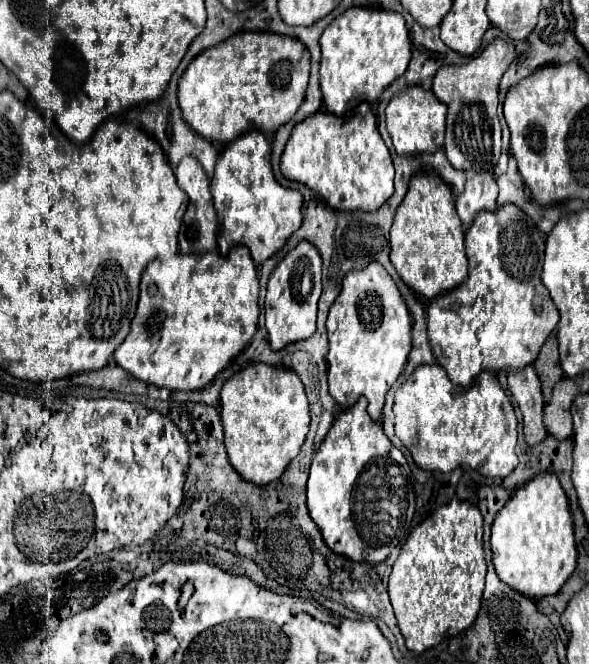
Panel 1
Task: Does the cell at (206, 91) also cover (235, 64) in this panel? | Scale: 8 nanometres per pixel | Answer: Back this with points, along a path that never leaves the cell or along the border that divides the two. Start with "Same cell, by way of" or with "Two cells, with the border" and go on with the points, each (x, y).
Same cell, by way of (221, 76)

